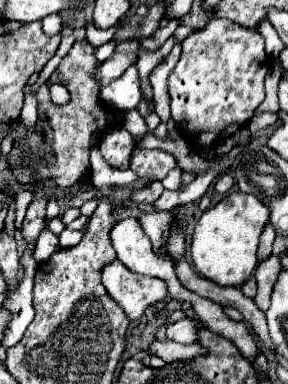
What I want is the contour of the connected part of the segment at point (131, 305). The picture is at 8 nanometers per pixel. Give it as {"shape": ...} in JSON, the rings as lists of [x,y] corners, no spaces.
{"shape":[[[113,260],[103,268],[101,282],[129,320],[139,320],[149,306],[163,302],[169,294],[165,280],[137,276],[121,260]]]}

